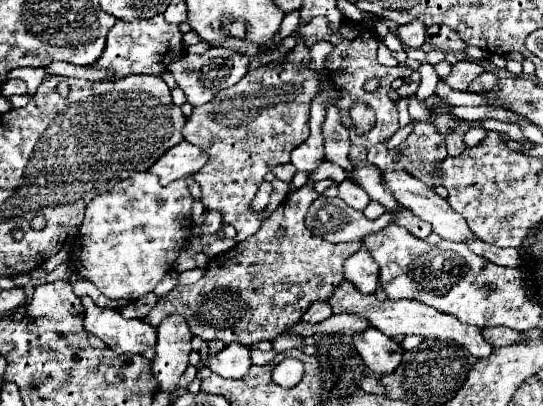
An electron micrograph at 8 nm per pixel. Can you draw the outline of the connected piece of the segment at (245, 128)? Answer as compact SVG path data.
M298 41L298 45L292 49L292 53L296 57L292 57L292 59L286 57L278 65L252 69L252 71L246 73L246 77L242 81L224 89L222 93L218 93L206 105L194 107L192 115L188 117L188 121L182 129L182 135L184 135L186 141L190 141L194 145L200 145L210 155L208 163L196 173L196 181L202 189L202 205L206 209L220 209L222 211L224 223L234 225L238 243L248 239L252 233L256 233L260 229L264 213L250 211L248 203L254 199L258 187L264 181L264 175L268 171L272 171L276 165L288 163L292 149L296 149L300 143L304 143L310 135L310 127L308 127L310 103L312 103L310 99L314 97L314 93L318 89L318 77L316 77L314 71L308 69L306 61L302 61L300 65L294 63L294 59L298 59L298 55L308 55L310 53L304 47L302 41Z

